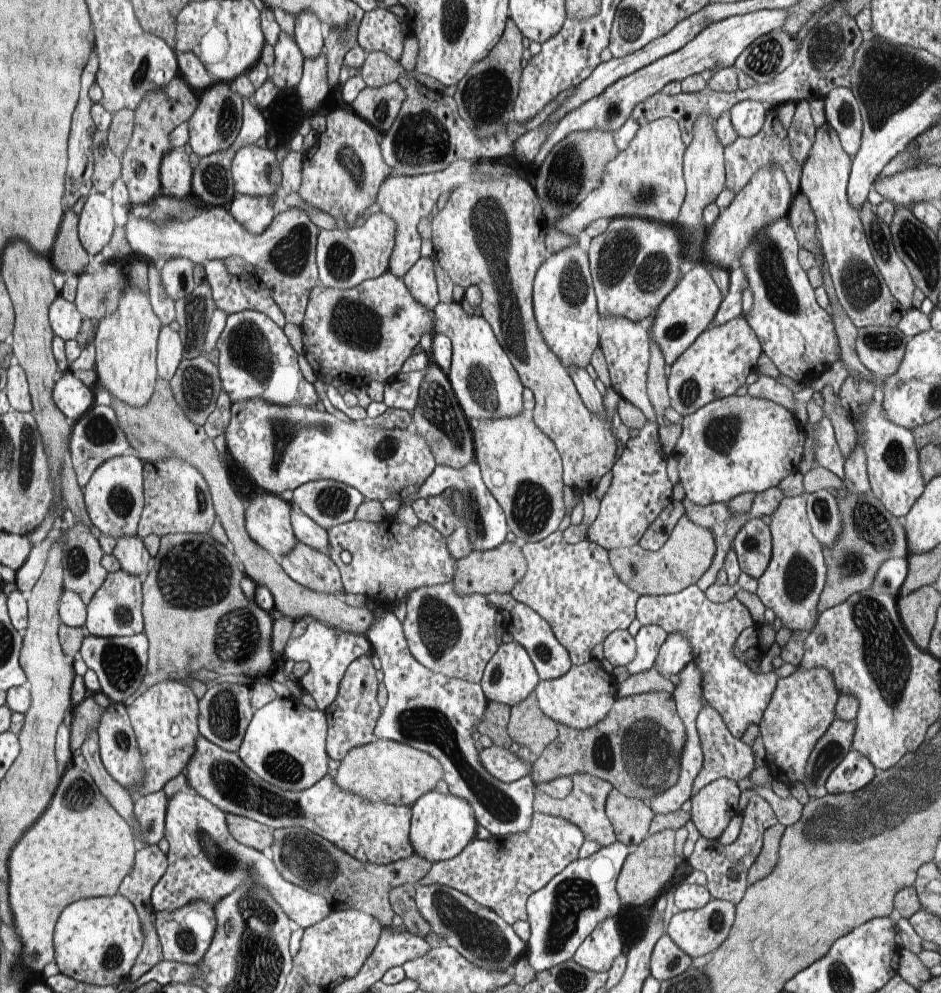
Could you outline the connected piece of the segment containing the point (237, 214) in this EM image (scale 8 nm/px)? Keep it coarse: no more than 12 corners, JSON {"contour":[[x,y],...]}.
{"contour":[[236,194],[228,204],[244,230],[260,235],[273,221],[272,196]]}

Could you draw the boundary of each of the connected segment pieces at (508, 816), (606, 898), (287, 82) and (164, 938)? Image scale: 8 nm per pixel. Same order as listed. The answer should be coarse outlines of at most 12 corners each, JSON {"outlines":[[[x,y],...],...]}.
{"outlines":[[[392,611],[366,632],[388,691],[374,730],[445,769],[494,836],[533,822],[532,776],[504,783],[472,732],[480,682],[420,664]],[[630,846],[575,860],[528,898],[536,973],[619,916]],[[280,32],[269,78],[278,90],[295,88],[304,56],[296,38]],[[206,900],[156,911],[162,958],[200,962],[217,932]]]}

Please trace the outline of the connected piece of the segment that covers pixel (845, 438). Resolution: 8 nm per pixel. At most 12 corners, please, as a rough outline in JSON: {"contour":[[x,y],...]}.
{"contour":[[831,385],[821,393],[823,415],[832,423],[846,459],[856,448],[854,418],[837,401]]}

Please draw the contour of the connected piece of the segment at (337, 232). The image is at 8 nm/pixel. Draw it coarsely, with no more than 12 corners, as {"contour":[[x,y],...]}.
{"contour":[[397,223],[320,229],[320,284],[348,290],[389,270]]}

